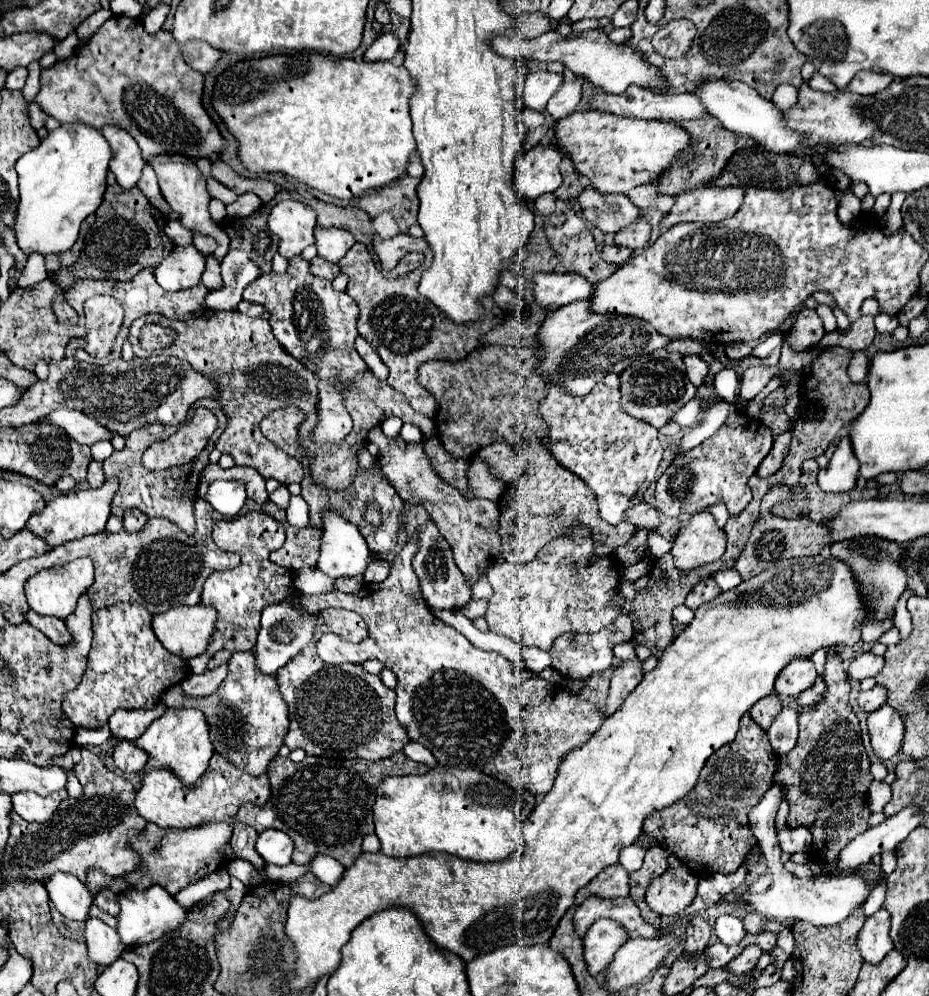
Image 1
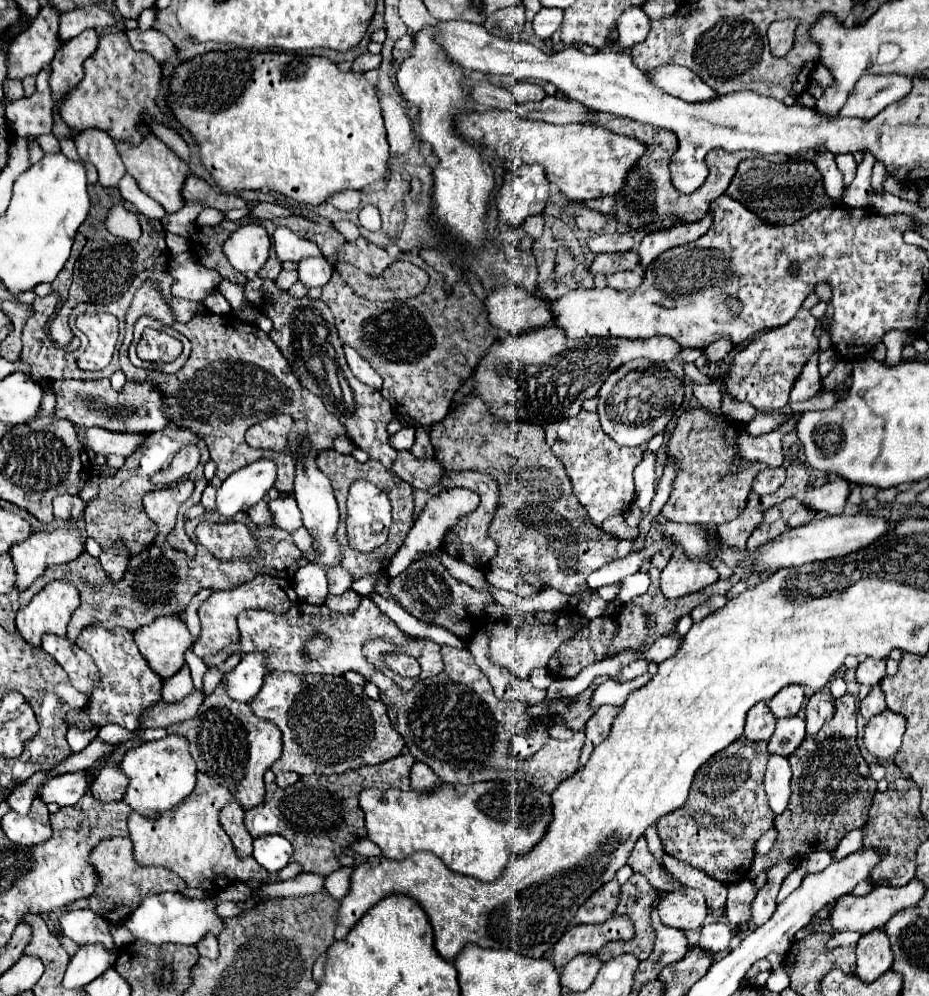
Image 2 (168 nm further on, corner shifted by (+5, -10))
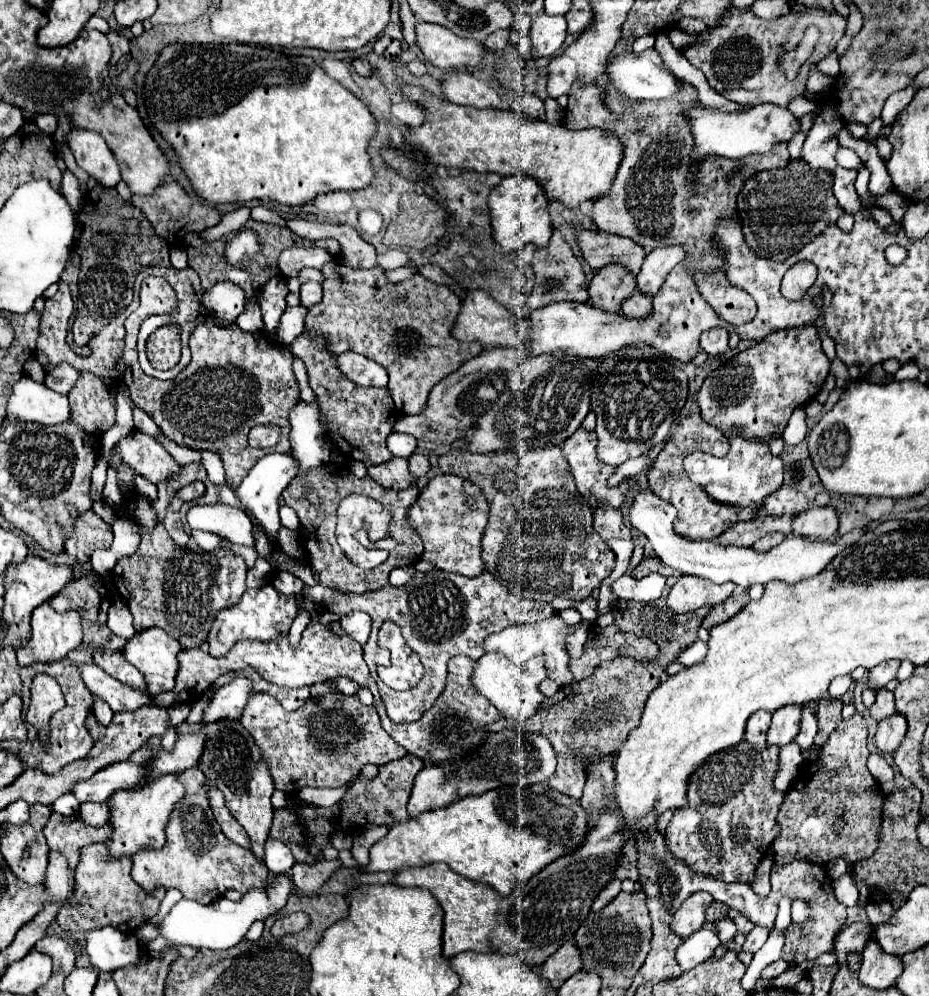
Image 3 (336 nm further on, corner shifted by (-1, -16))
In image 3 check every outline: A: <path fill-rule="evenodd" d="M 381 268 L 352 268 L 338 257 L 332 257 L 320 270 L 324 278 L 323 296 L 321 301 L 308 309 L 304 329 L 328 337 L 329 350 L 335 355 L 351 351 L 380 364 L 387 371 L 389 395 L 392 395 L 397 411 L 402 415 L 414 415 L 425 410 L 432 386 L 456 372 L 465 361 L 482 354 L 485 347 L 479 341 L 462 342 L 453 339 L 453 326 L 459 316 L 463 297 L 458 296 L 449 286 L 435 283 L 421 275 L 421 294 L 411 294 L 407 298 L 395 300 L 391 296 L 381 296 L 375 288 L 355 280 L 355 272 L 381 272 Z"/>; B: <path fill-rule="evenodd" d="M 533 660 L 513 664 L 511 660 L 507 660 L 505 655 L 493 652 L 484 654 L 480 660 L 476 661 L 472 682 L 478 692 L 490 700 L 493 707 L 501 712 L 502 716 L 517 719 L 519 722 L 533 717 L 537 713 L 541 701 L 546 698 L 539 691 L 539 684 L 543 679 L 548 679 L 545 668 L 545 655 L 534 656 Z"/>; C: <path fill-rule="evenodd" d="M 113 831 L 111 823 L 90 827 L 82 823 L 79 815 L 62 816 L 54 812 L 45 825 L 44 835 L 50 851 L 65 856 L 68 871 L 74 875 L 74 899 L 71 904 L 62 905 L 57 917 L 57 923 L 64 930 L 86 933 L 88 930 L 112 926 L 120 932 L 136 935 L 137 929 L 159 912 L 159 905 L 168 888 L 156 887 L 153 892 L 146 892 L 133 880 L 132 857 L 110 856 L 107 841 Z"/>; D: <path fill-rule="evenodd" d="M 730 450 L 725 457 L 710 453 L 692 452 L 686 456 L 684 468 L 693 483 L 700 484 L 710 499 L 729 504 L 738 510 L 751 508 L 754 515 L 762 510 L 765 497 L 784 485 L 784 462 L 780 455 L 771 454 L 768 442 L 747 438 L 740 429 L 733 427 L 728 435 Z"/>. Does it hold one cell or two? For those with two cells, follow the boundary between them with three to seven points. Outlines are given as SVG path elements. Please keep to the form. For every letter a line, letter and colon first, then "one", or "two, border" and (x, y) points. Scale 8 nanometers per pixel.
A: one
B: one
C: two, border (106, 842), (88, 843), (80, 851), (73, 873)
D: one

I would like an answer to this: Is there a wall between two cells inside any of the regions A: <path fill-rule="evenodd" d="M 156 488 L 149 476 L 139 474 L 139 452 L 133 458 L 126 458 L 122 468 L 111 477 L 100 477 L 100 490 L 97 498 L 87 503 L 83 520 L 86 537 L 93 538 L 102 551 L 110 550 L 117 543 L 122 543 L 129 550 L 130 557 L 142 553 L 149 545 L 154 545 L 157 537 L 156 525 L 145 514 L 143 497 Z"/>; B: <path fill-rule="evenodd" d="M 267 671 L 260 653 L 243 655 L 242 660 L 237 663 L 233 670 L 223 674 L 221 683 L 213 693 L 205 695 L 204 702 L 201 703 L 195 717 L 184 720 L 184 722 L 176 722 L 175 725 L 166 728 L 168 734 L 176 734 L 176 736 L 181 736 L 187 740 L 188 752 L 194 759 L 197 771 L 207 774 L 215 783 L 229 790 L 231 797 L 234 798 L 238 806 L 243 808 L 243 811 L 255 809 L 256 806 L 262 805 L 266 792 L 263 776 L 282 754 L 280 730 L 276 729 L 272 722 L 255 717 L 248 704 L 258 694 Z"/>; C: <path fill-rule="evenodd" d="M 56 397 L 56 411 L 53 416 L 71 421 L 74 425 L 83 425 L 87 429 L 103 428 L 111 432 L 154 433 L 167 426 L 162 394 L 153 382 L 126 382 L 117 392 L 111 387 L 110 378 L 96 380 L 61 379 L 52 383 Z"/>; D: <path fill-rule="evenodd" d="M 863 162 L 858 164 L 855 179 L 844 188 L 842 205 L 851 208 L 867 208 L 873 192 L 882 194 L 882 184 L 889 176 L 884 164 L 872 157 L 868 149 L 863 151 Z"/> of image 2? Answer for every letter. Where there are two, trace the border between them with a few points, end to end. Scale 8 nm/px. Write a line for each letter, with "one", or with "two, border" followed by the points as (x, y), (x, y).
A: one
B: two, border (221, 682), (223, 692), (232, 700), (247, 703)
C: one
D: two, border (875, 159), (870, 170), (870, 186), (873, 191)

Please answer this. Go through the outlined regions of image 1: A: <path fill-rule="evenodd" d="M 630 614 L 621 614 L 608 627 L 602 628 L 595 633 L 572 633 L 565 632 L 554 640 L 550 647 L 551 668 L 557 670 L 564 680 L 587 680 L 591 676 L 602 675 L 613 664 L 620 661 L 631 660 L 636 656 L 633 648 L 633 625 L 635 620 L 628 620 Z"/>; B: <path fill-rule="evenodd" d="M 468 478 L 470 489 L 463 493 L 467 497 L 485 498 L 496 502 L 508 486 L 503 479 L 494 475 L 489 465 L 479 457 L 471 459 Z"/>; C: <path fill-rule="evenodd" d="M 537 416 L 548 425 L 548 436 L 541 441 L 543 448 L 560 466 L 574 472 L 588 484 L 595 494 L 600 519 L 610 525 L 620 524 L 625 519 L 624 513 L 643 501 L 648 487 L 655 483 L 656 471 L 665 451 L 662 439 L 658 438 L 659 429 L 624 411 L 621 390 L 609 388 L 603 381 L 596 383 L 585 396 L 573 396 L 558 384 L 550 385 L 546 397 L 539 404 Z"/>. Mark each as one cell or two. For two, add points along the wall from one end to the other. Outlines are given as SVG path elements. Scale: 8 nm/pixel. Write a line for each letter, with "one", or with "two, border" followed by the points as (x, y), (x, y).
A: two, border (631, 641), (618, 642), (612, 647), (612, 653), (616, 661)
B: one
C: one

